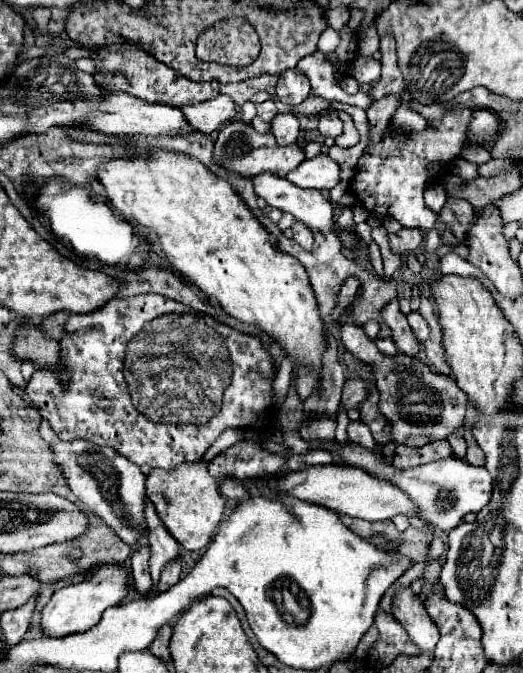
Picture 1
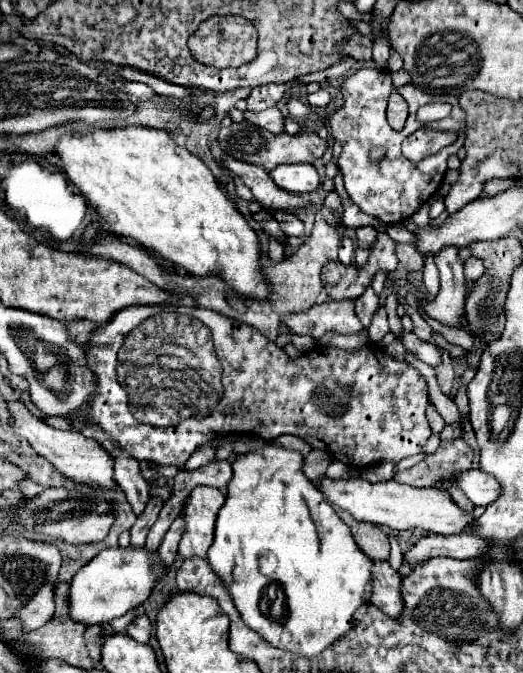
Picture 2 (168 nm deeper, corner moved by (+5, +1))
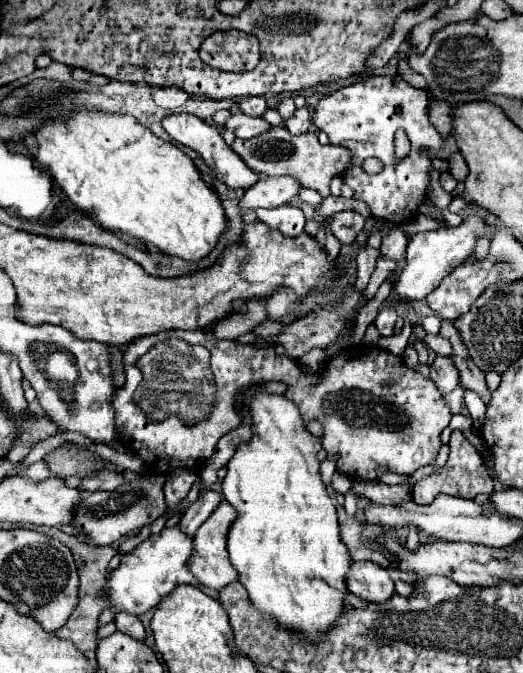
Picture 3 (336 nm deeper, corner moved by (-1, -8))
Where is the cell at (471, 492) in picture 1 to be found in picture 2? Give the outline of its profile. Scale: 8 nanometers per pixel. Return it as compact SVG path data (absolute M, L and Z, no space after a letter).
M469 469L467 473L459 473L459 477L439 481L437 487L443 491L451 491L453 487L461 489L473 505L489 505L501 493L499 481L481 469Z

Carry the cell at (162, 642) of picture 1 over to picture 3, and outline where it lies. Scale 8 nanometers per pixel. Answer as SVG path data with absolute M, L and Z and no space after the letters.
M115 614L115 626L119 632L125 632L135 640L145 640L145 628L133 614Z

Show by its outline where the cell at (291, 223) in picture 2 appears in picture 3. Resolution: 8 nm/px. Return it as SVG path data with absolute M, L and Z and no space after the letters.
M289 204L289 206L279 206L273 210L255 210L257 218L263 220L269 228L279 230L285 236L299 236L305 228L305 214L301 208Z

